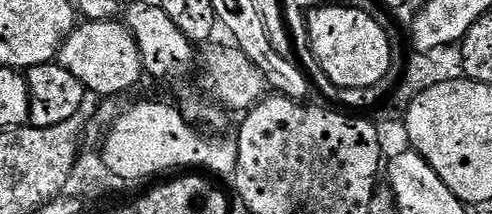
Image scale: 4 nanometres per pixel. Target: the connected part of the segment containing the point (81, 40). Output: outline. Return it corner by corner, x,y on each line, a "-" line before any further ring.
81,22
70,33
70,37
60,47
58,61
78,81
82,81
85,92
92,91
99,97
120,97
140,78
145,78
144,62
140,52
140,42
130,33
123,22
89,23

